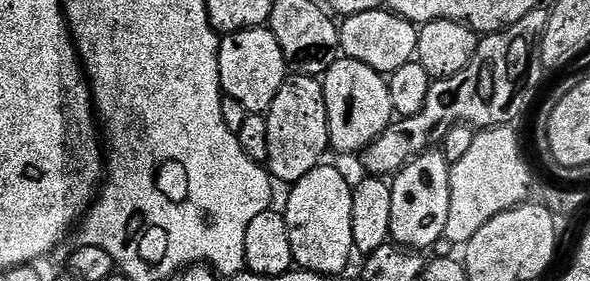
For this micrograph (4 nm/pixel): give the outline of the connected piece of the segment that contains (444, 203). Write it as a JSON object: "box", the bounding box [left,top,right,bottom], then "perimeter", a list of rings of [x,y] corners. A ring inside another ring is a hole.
{"box":[390,148,451,251],"perimeter":[[[430,148],[411,160],[391,182],[390,239],[400,246],[426,251],[444,239],[451,202],[451,163],[440,149]]]}

